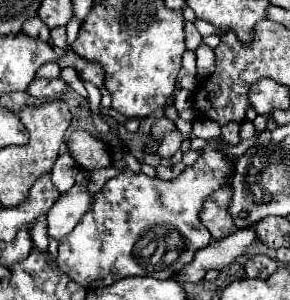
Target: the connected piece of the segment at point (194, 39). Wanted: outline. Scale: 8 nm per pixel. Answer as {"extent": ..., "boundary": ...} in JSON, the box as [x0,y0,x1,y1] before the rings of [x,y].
{"extent":[185,22,203,50],"boundary":[[[185,22],[185,44],[187,44],[187,50],[197,50],[201,42],[203,42],[203,36],[197,32],[193,22]]]}

